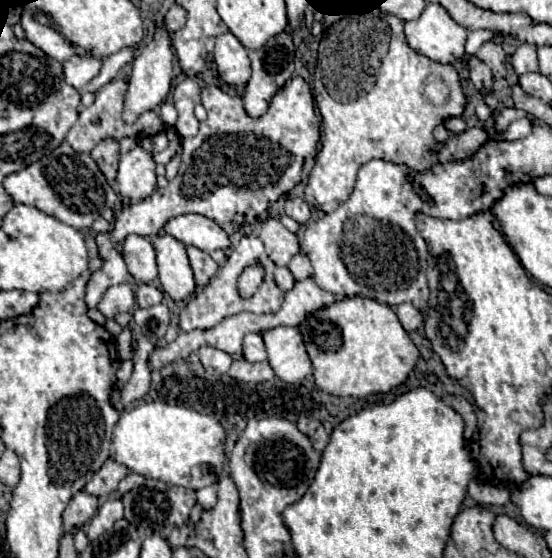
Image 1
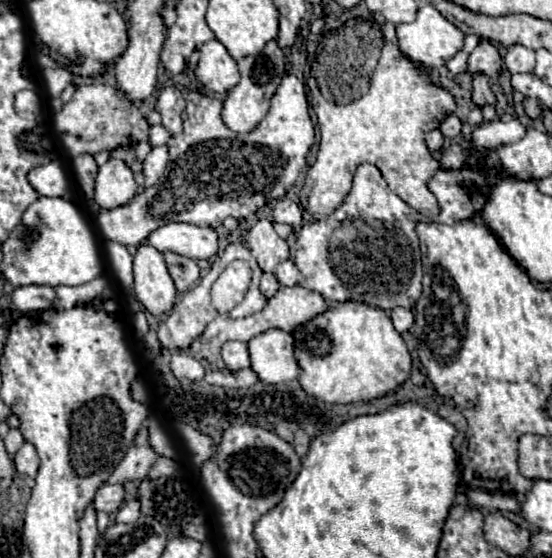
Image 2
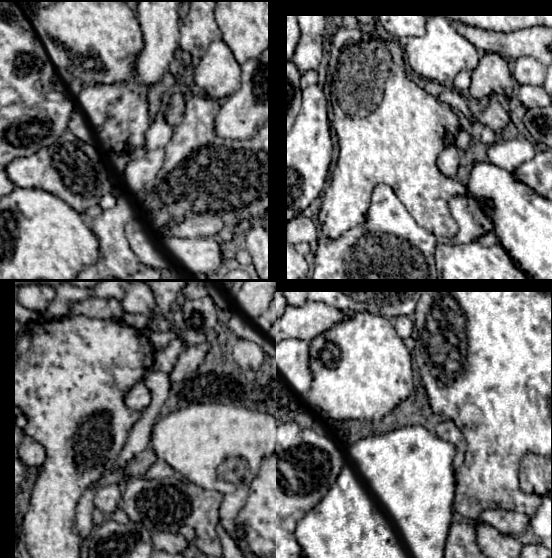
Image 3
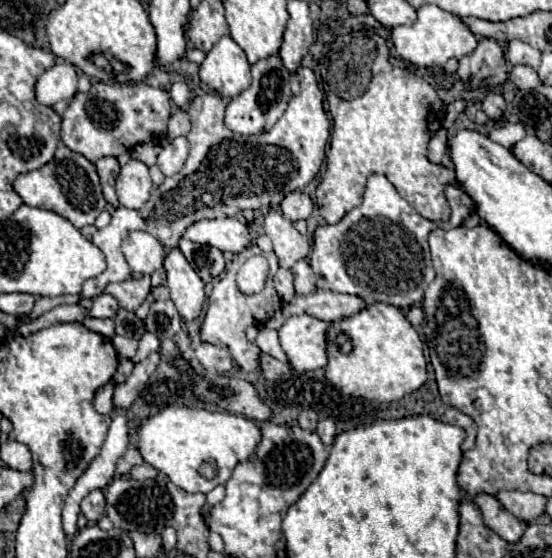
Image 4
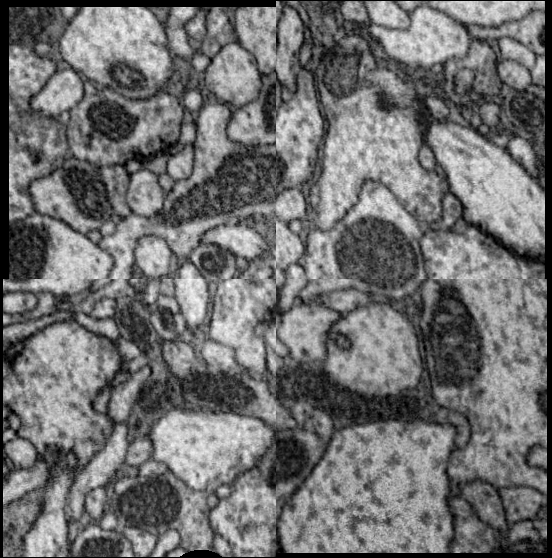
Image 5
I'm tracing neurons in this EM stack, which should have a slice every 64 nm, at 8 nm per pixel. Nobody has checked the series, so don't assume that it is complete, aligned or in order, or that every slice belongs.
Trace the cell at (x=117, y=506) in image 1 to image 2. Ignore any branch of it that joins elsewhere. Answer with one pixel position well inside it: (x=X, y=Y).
(x=130, y=512)

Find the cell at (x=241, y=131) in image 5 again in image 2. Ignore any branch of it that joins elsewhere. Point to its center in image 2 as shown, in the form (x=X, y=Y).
(x=247, y=103)

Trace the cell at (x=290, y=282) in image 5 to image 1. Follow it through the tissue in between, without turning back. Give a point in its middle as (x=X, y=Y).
(x=300, y=265)

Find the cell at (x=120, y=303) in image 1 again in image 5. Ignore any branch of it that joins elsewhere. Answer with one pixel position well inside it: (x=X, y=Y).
(x=106, y=308)

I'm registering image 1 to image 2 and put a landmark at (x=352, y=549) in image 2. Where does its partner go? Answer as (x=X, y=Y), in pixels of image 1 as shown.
(x=372, y=542)

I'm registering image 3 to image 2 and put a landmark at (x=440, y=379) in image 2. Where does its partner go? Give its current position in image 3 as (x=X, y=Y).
(x=439, y=390)

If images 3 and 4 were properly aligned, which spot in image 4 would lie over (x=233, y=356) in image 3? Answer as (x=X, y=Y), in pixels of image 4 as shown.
(x=196, y=360)

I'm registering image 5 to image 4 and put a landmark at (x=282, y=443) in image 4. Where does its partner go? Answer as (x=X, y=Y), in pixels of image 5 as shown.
(x=276, y=438)

